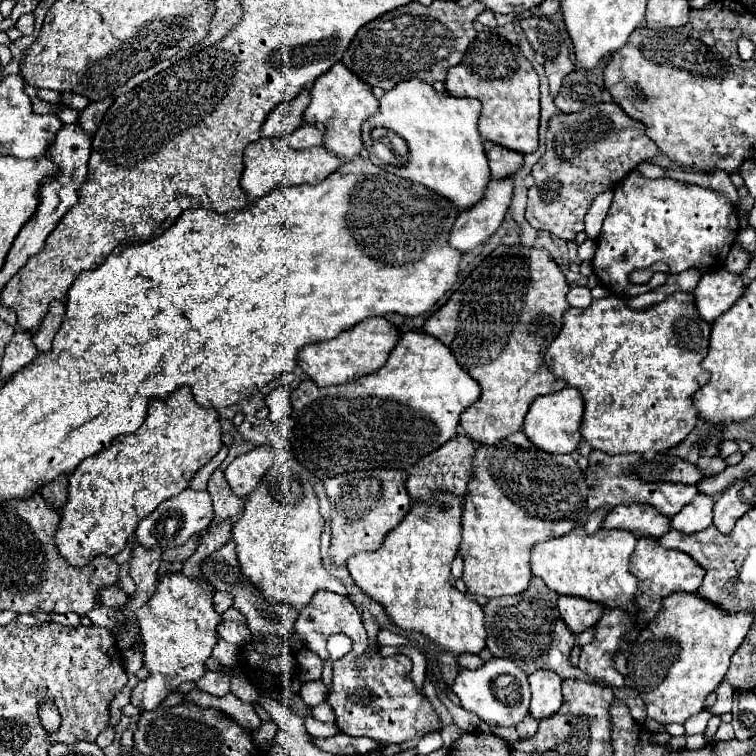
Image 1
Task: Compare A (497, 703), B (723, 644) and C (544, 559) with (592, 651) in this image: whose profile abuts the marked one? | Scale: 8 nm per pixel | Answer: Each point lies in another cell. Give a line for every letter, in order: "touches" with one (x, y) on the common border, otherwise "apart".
A: apart
B: touches (636, 636)
C: touches (623, 612)

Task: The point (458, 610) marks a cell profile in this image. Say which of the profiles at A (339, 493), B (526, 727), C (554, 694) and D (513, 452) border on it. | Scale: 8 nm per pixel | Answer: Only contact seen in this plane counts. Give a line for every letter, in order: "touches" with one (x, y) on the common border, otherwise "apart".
A: touches (384, 538)
B: apart
C: apart
D: touches (461, 527)

